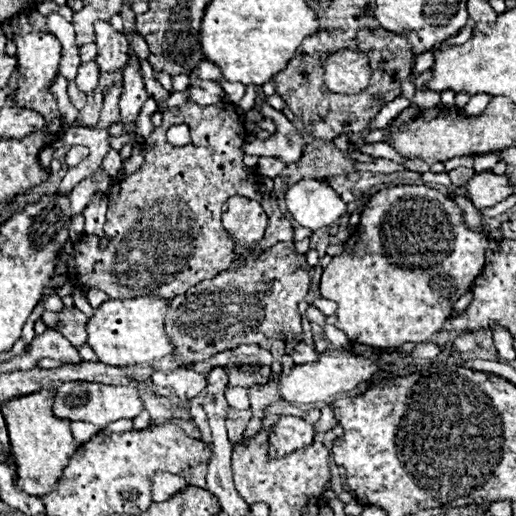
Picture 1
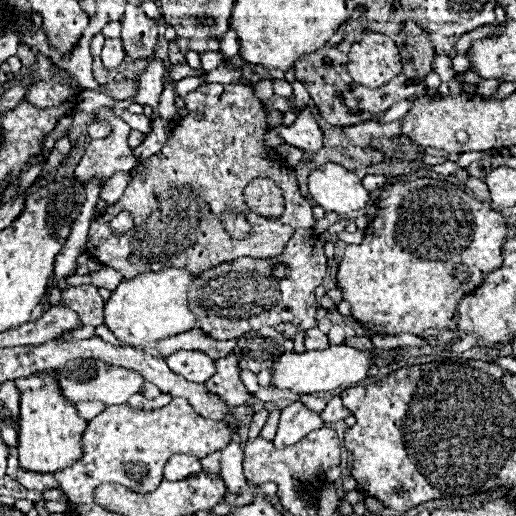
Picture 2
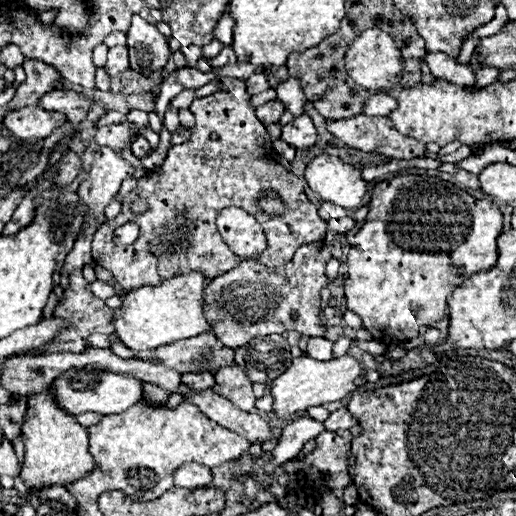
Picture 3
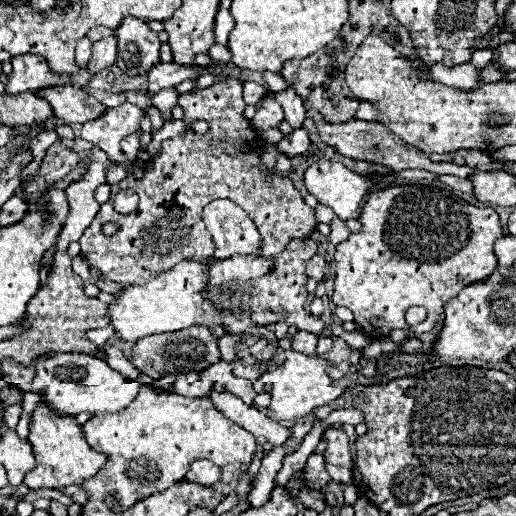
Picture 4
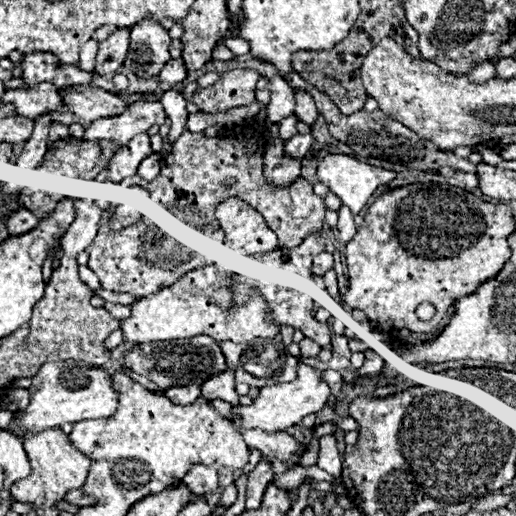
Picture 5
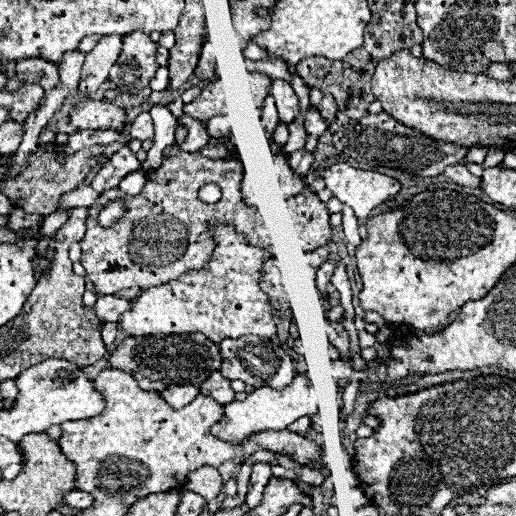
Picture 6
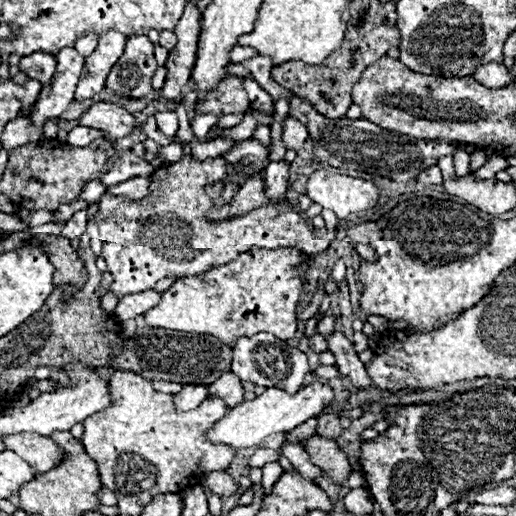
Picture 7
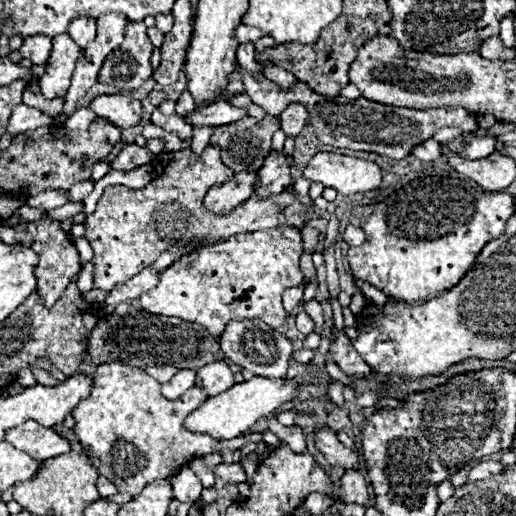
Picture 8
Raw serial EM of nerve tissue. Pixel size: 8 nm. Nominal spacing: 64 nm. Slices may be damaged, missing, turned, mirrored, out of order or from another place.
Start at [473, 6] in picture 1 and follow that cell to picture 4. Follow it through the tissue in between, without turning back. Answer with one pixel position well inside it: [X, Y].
[515, 18]

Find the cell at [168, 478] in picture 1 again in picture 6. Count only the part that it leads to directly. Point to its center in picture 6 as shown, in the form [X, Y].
[206, 481]

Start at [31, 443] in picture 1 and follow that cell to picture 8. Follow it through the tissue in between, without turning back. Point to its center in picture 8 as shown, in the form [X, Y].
[64, 486]

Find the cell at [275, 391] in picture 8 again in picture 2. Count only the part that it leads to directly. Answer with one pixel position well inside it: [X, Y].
[316, 371]

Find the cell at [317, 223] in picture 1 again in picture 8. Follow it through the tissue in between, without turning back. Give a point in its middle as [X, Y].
[351, 176]

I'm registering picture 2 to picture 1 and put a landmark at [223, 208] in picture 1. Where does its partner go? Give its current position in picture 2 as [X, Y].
[242, 189]

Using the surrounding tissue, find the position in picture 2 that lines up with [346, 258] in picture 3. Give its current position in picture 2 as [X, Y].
[341, 251]

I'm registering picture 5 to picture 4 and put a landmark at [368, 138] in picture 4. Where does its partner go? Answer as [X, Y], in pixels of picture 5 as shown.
[379, 131]

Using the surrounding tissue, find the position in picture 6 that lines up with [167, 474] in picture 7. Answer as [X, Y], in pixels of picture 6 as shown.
[156, 475]

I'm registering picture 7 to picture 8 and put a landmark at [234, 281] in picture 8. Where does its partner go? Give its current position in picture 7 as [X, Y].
[247, 298]

